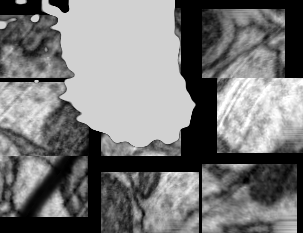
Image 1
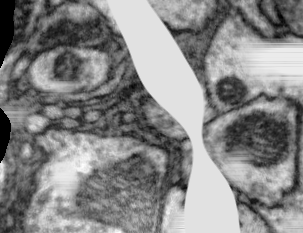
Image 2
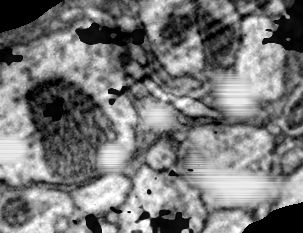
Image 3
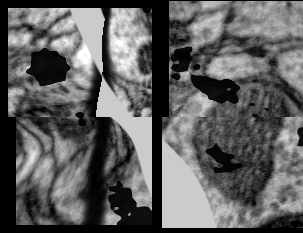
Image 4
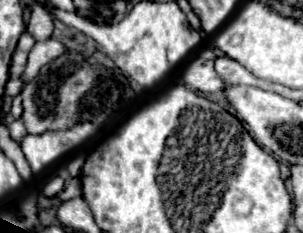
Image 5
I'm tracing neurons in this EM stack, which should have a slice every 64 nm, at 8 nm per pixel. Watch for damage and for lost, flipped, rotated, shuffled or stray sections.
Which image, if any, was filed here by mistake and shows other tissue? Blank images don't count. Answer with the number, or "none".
none

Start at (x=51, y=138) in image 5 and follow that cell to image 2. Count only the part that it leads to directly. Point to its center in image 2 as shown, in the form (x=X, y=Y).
(x=53, y=70)

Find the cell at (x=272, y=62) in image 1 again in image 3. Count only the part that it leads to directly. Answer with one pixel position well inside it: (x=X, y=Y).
(x=261, y=66)

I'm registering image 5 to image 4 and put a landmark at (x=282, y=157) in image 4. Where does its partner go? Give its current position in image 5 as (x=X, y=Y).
(x=233, y=187)

